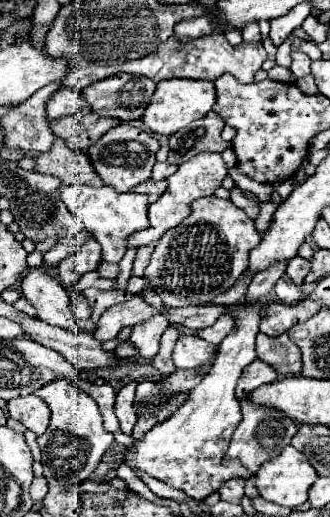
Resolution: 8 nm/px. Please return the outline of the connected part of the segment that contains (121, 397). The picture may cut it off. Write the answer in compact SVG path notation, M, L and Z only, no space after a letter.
M128 383L126 387L122 387L122 391L116 395L116 417L120 421L120 429L126 435L132 435L132 427L136 421L136 409L134 409L134 391L136 391L136 383Z

